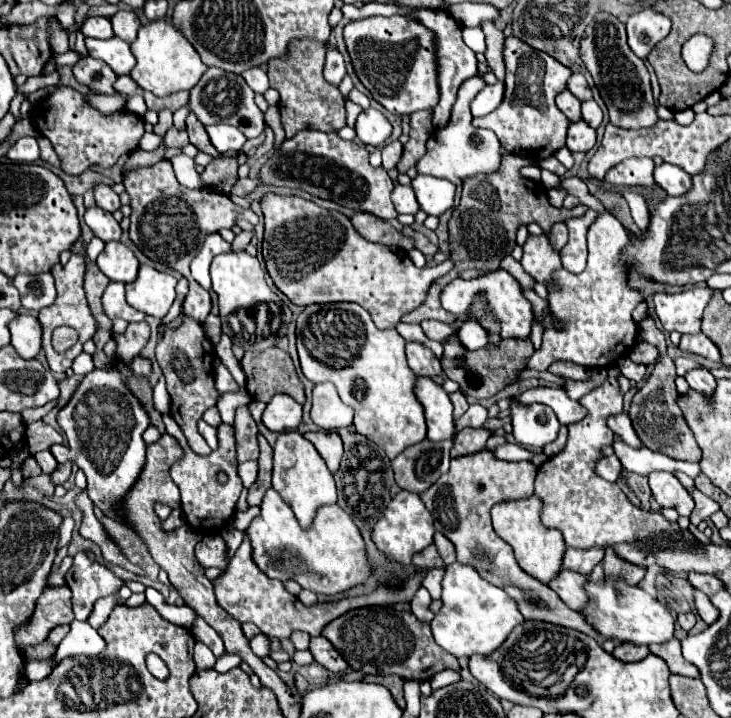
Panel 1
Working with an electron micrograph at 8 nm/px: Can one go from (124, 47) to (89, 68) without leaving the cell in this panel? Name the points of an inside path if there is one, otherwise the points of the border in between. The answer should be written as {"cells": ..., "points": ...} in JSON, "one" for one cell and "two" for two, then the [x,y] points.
{"cells":"two","points":[[89,55],[92,58],[103,60],[111,68],[111,71],[114,71],[117,74],[117,76]]}

